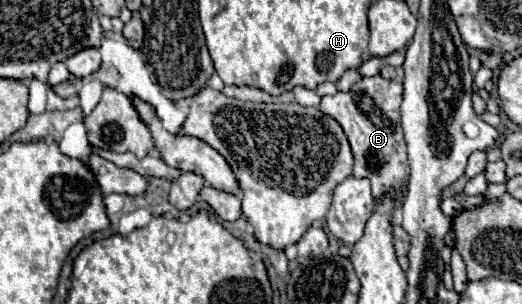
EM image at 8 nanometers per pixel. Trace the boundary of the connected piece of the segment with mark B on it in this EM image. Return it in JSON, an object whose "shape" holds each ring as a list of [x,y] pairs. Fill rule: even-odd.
{"shape":[[[373,76],[373,78],[361,78],[359,82],[355,82],[349,92],[337,92],[333,96],[321,98],[319,110],[323,114],[333,116],[349,138],[349,144],[355,156],[353,176],[369,178],[375,198],[379,198],[379,192],[387,192],[391,184],[403,184],[403,192],[399,200],[405,196],[405,190],[407,190],[405,186],[407,184],[407,156],[405,156],[403,128],[399,120],[401,96],[403,96],[401,82]]]}

